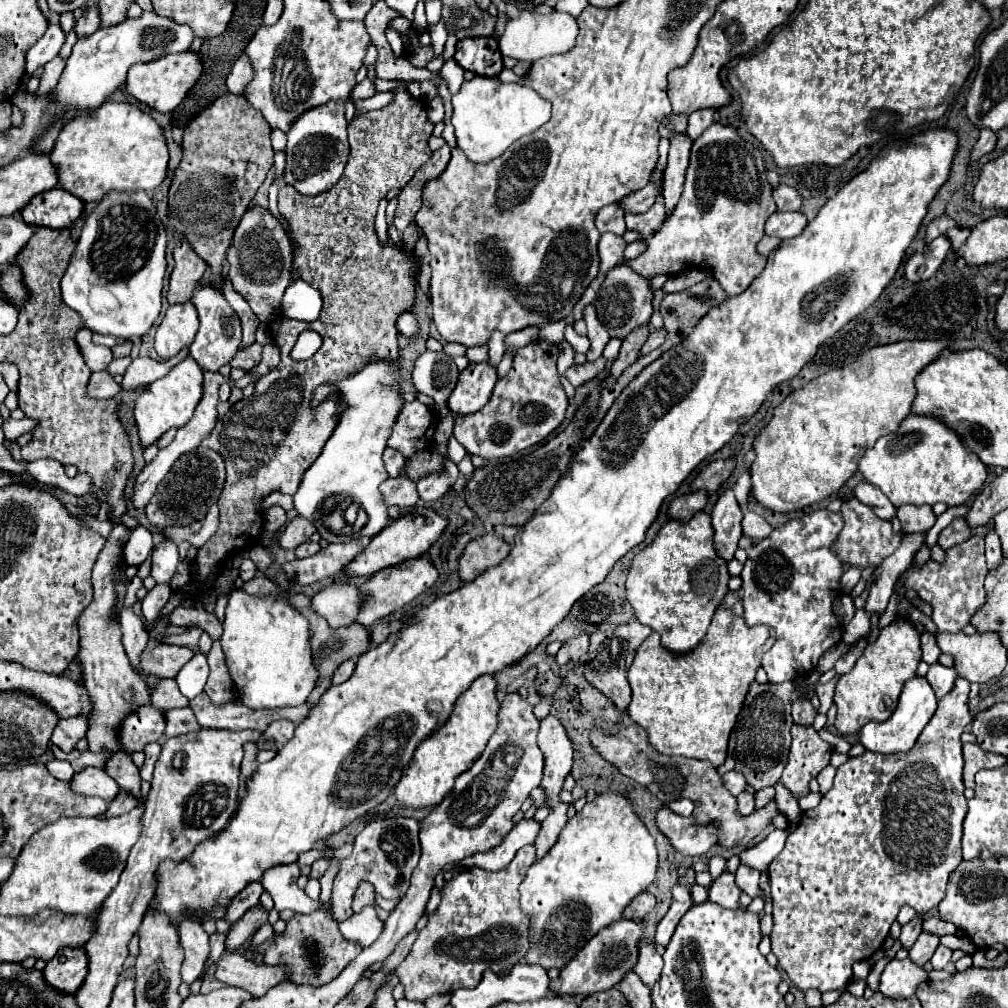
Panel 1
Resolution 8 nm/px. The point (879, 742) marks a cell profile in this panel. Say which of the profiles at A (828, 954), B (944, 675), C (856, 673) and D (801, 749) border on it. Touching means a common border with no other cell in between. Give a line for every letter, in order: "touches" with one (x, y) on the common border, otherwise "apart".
A: touches (913, 744)
B: touches (931, 687)
C: touches (893, 710)
D: apart

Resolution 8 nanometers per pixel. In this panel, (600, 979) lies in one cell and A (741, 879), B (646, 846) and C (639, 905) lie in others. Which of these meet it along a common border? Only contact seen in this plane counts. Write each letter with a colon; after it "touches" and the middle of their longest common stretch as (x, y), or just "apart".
A: apart
B: touches (590, 939)
C: touches (632, 919)

